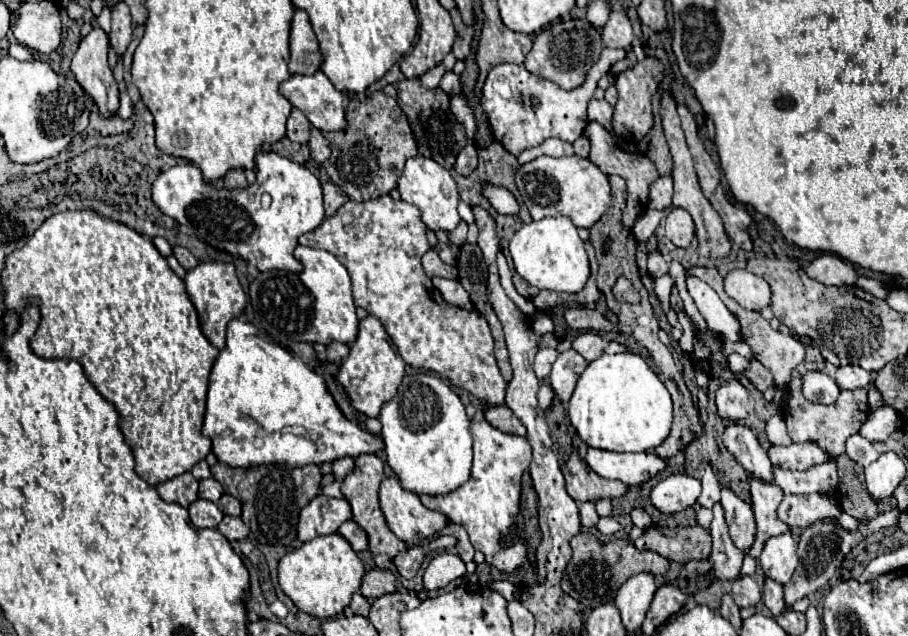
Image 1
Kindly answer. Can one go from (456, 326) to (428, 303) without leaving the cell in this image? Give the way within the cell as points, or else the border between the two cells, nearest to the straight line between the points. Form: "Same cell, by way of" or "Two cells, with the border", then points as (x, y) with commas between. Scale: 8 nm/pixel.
Same cell, by way of (441, 316)

